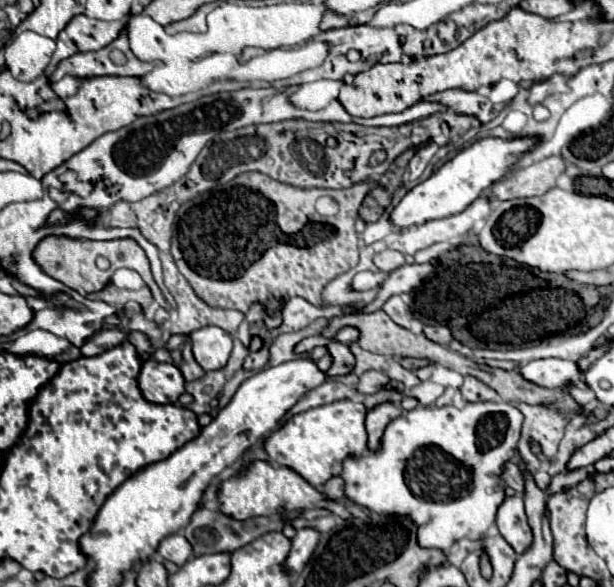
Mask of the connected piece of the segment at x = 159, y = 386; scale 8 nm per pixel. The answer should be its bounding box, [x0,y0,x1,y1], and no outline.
[138,360,184,404]

